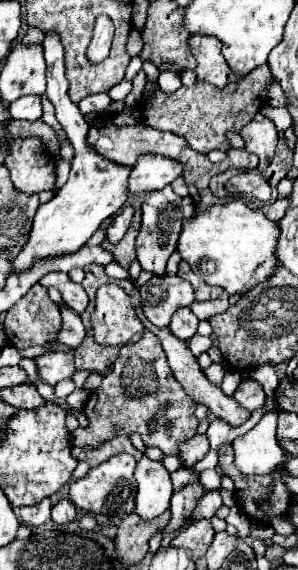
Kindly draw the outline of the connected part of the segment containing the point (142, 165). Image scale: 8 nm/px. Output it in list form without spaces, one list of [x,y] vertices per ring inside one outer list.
[[[147,154],[147,156],[141,156],[133,166],[133,172],[129,176],[129,190],[133,194],[163,190],[163,186],[169,186],[181,174],[183,174],[181,162]]]

